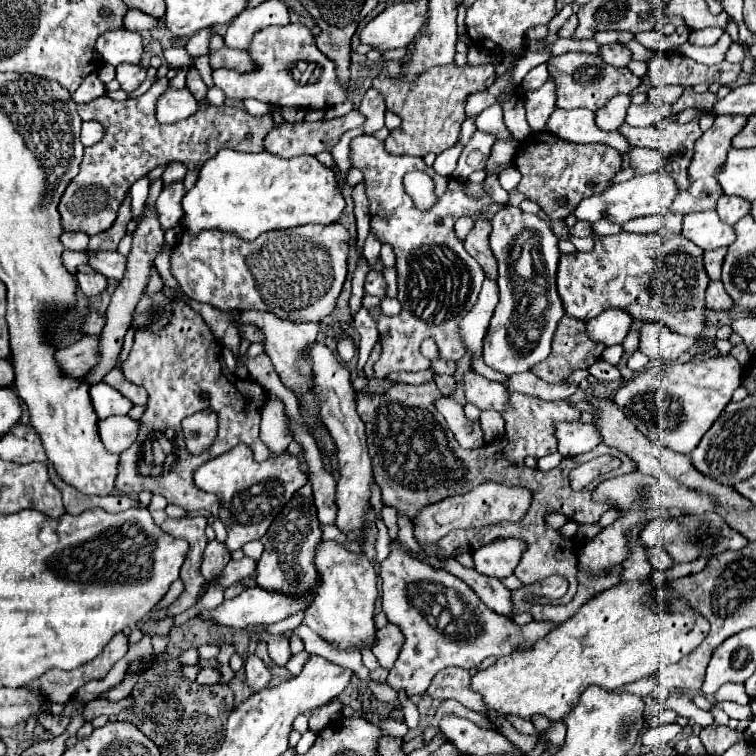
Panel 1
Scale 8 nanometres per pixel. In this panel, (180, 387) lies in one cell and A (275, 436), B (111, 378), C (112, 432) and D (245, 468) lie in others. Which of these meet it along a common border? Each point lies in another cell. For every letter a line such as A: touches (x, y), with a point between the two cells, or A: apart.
A: touches (259, 428)
B: touches (135, 384)
C: touches (134, 439)
D: touches (212, 492)

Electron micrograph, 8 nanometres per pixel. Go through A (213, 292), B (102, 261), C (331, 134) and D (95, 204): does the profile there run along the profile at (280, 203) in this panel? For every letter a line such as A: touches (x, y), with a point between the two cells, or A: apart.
A: touches (261, 233)
B: apart
C: touches (288, 157)
D: touches (231, 148)

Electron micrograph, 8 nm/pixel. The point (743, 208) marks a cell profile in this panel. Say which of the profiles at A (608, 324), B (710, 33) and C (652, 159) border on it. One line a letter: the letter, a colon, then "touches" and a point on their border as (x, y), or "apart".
A: apart
B: apart
C: apart

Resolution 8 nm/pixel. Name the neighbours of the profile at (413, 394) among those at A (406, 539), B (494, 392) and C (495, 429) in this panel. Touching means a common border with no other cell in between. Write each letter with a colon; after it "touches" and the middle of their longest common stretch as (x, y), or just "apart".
A: touches (405, 516)
B: touches (507, 403)
C: touches (504, 430)

